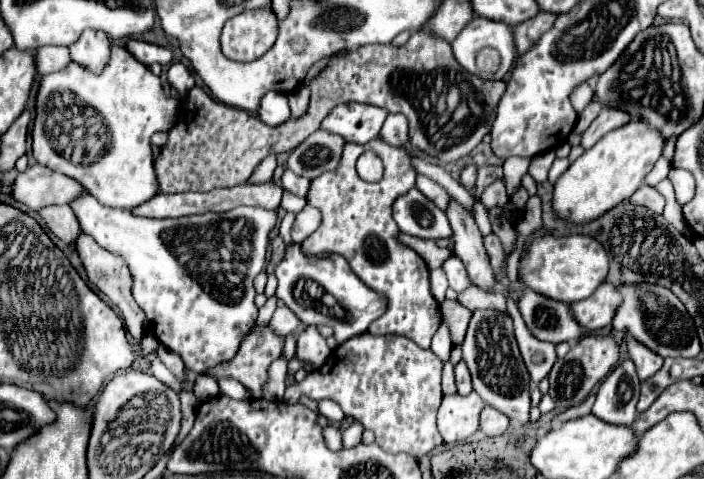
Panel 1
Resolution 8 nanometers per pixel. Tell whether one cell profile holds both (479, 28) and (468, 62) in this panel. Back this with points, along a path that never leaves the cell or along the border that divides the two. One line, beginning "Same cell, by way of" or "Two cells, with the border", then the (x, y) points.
Same cell, by way of (467, 44)

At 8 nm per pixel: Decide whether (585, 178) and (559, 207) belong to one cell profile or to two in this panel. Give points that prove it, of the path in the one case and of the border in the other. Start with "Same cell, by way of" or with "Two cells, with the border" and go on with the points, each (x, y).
Same cell, by way of (574, 193)

